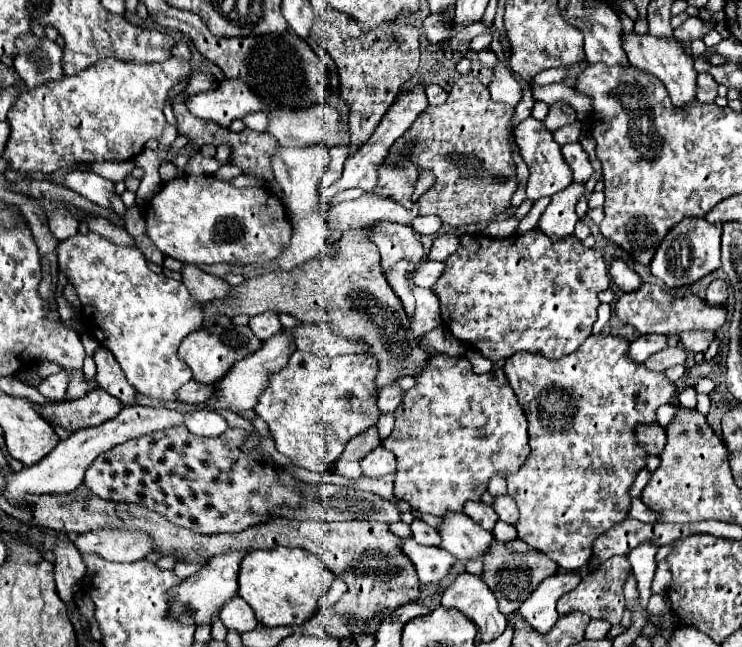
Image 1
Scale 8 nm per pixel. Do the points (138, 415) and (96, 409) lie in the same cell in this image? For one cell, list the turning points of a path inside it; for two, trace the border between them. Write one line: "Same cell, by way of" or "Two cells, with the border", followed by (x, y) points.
Two cells, with the border (72, 432), (99, 426), (115, 418), (116, 414), (119, 414), (120, 410), (123, 410), (125, 407)

